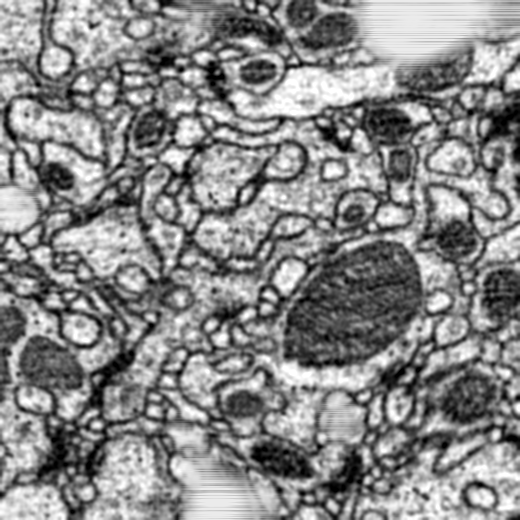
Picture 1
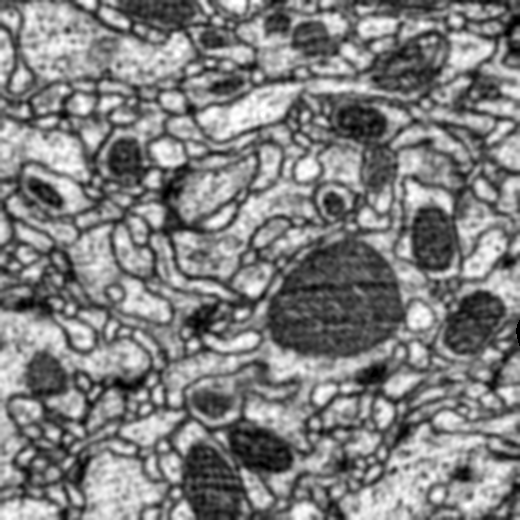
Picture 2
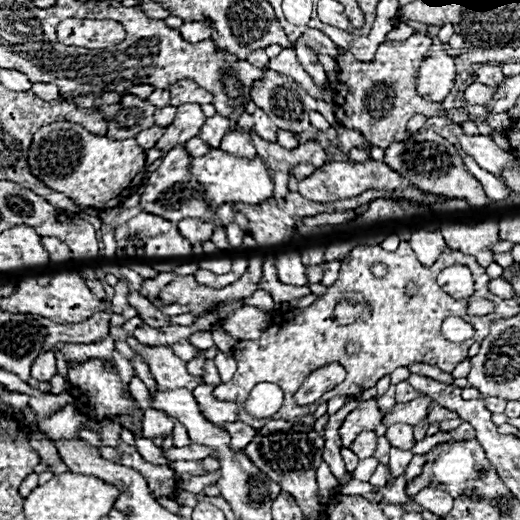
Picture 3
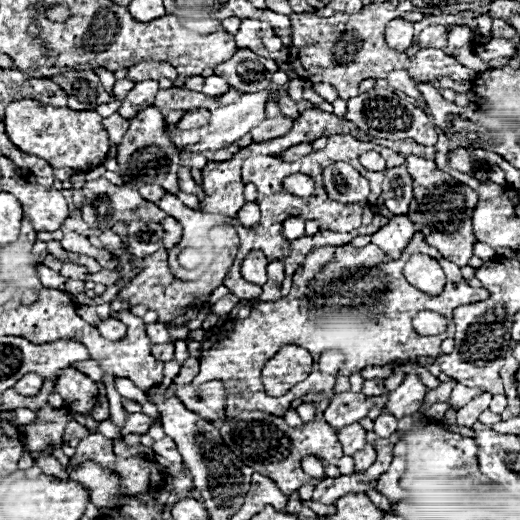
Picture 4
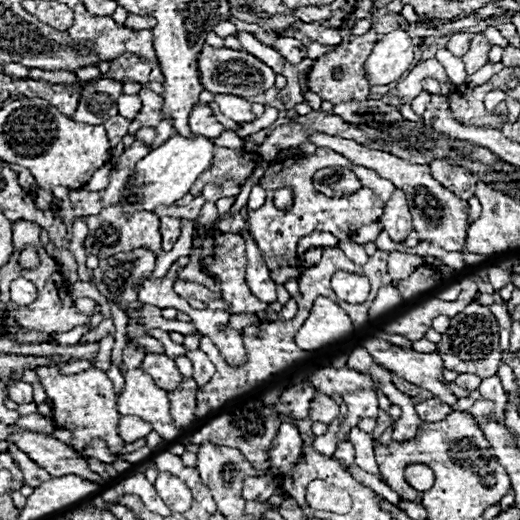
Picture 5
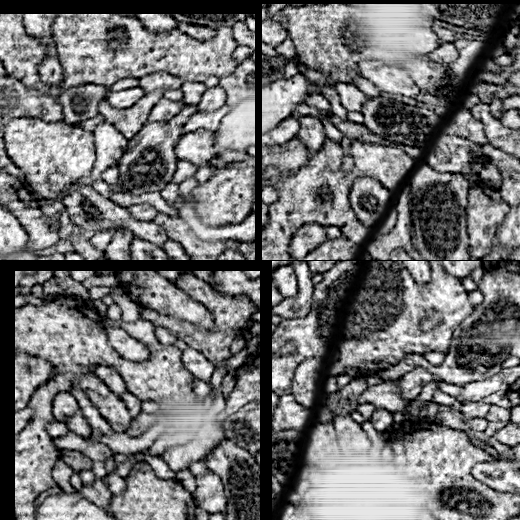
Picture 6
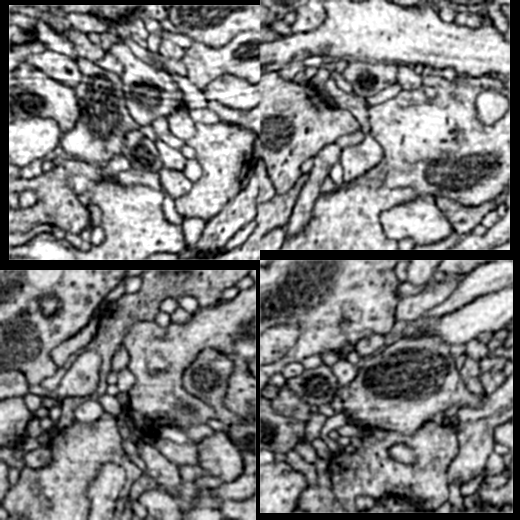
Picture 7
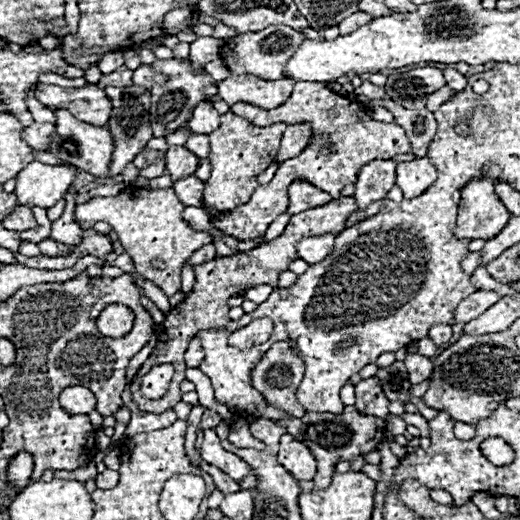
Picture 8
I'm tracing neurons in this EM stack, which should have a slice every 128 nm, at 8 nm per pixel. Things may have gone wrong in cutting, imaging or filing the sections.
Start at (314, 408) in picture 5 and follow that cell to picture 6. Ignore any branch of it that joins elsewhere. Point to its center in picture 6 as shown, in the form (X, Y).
(353, 440)

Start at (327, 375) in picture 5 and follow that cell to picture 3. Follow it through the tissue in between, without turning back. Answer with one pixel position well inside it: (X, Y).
(418, 409)

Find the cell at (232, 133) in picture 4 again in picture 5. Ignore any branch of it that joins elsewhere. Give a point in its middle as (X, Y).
(165, 178)

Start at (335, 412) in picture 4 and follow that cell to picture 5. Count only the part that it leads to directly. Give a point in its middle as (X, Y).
(297, 402)

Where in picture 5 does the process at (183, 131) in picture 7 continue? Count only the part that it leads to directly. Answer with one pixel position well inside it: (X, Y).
(202, 122)

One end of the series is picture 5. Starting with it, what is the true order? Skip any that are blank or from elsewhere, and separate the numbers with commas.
5, 3, 4, 6, 2, 1, 8, 7

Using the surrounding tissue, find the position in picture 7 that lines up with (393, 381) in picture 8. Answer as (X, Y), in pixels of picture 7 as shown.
(318, 385)

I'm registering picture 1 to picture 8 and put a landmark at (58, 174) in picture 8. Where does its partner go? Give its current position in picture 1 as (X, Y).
(33, 199)

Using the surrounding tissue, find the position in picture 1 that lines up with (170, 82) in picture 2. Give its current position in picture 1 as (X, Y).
(197, 64)

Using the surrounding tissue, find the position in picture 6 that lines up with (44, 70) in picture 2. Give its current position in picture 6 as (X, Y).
(85, 68)

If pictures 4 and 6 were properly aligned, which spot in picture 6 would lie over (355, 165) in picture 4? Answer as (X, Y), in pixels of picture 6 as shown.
(374, 172)

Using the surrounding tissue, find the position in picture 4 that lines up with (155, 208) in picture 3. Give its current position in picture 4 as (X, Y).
(123, 181)

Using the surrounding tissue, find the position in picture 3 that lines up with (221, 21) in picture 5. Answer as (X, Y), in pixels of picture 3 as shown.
(264, 40)

